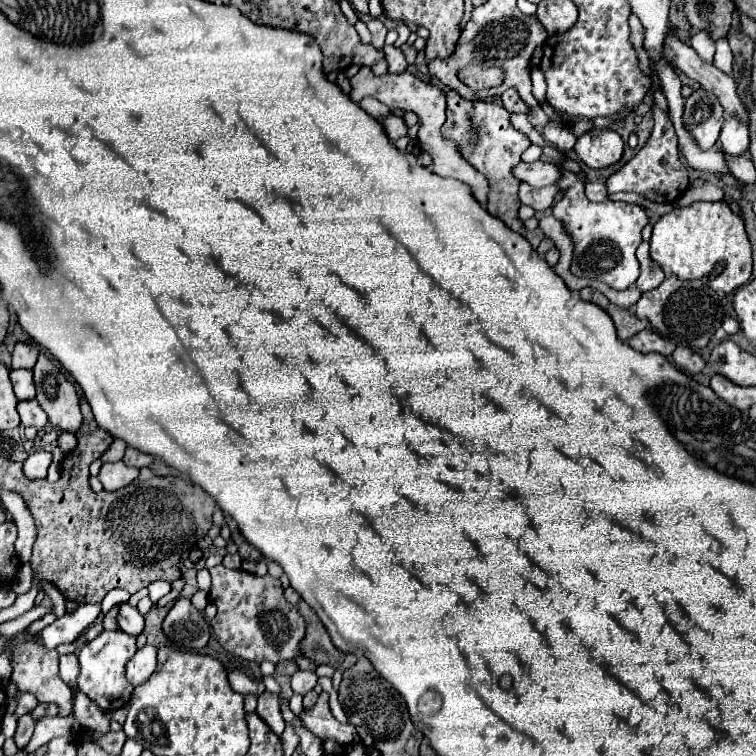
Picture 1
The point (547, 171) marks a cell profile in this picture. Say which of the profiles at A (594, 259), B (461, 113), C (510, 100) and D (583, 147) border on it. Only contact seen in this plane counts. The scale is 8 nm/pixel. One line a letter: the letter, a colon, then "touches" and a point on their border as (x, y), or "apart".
A: touches (560, 178)
B: touches (515, 174)
C: apart
D: apart

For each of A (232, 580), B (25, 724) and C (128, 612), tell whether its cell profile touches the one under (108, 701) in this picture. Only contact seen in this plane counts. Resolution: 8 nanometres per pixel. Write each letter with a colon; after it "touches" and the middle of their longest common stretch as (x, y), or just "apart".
A: apart
B: apart
C: touches (125, 632)

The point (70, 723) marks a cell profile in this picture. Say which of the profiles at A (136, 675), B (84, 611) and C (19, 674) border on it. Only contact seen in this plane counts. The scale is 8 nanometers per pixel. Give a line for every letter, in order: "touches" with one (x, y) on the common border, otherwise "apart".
A: apart
B: apart
C: touches (64, 716)

